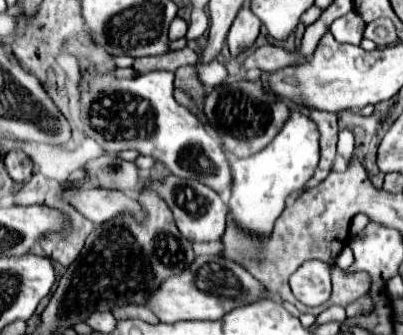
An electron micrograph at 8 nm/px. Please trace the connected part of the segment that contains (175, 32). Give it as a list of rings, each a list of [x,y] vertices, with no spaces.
[[[177,16],[177,18],[171,22],[171,26],[169,26],[169,38],[171,38],[171,40],[179,40],[179,38],[185,36],[185,32],[187,32],[187,24],[185,24],[183,18]]]

